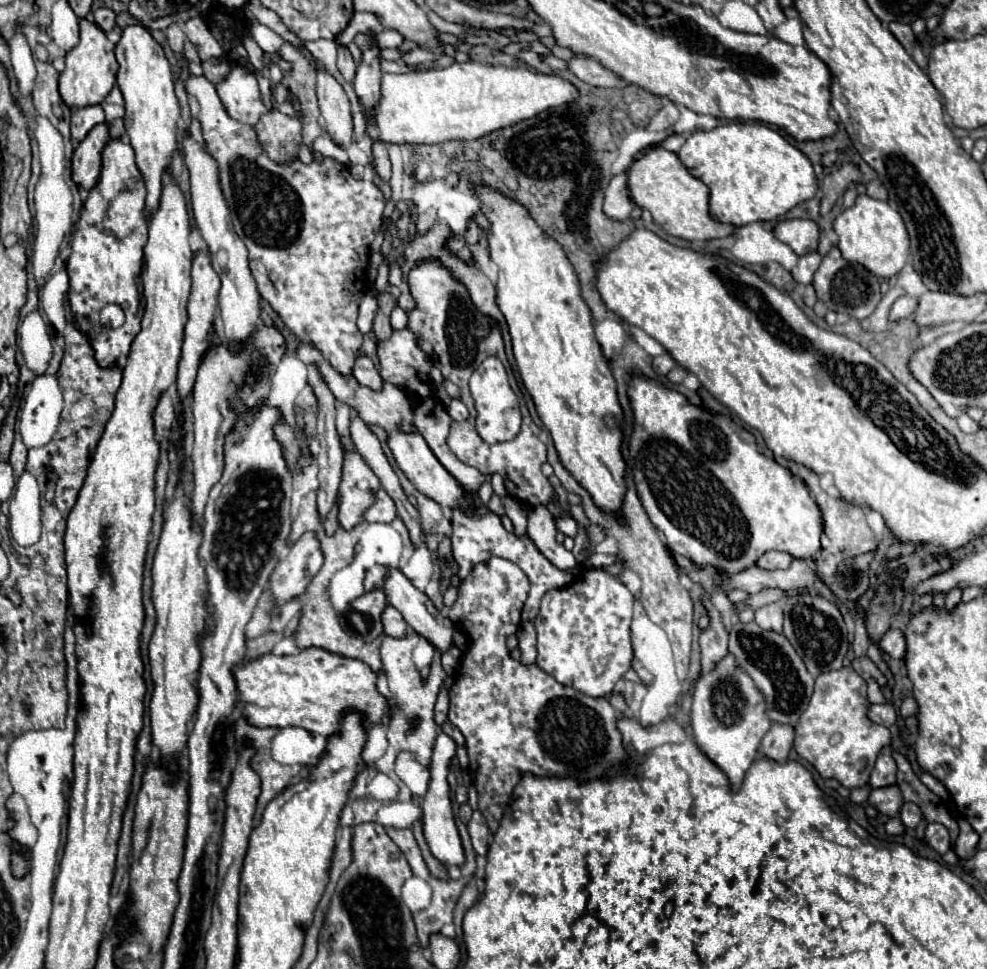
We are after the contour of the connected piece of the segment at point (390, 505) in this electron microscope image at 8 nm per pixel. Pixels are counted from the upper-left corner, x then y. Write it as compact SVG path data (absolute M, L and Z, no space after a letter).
M380 489L376 493L376 503L366 511L366 521L368 523L392 523L396 519L396 505L394 501L388 497L388 493L384 489Z

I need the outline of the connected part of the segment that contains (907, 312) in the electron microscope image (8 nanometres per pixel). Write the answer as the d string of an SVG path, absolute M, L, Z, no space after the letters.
M908 295L900 297L900 299L892 305L892 309L890 309L890 321L894 323L894 321L906 319L906 317L912 317L912 313L916 311L916 305L918 305L916 299L912 299L912 297L908 297Z

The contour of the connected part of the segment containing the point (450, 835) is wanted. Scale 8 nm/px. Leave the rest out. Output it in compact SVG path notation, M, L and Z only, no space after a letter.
M440 733L436 737L434 755L432 755L432 761L430 761L430 787L428 787L428 793L426 793L424 803L422 803L426 843L428 843L430 851L432 851L432 855L444 867L450 867L450 865L458 865L460 867L460 865L464 865L464 851L462 851L460 835L458 835L458 829L456 829L456 823L454 823L454 815L452 815L452 807L450 807L450 791L448 791L448 781L446 781L448 763L450 763L454 753L456 753L454 739L448 737L446 733Z

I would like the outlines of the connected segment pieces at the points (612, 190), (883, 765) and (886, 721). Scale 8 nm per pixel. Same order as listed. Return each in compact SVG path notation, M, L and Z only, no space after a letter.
M620 173L612 177L608 189L606 189L606 199L604 199L604 213L612 221L628 221L628 219L640 219L642 209L634 205L628 197L626 189L626 173Z
M884 747L876 759L874 771L870 775L870 787L880 789L880 787L890 787L896 785L896 763L892 759L892 747Z
M884 703L884 705L870 705L868 707L868 719L872 723L878 723L878 725L884 725L884 727L890 727L896 723L896 711L890 703Z

